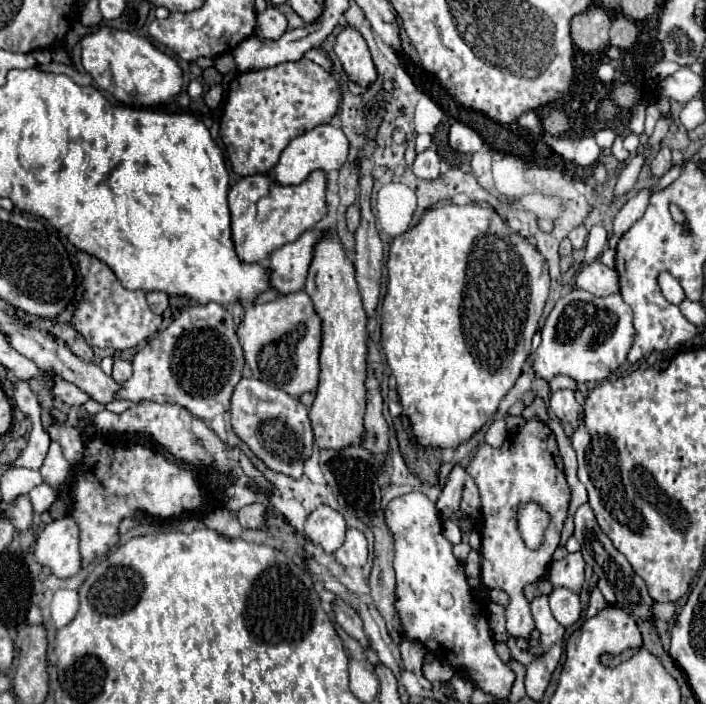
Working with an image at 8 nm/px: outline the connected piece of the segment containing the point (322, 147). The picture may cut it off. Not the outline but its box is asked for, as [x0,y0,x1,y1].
[270,124,348,186]

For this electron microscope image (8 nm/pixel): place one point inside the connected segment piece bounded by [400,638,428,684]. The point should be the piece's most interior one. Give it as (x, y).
(412, 651)

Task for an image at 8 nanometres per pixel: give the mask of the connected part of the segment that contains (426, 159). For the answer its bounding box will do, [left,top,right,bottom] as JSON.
[412,148,440,178]

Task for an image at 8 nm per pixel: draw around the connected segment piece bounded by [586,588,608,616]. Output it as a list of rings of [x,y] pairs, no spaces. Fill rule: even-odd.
[[[594,588],[594,590],[590,592],[590,606],[588,606],[586,614],[588,614],[588,616],[596,616],[596,614],[598,614],[600,610],[604,610],[606,606],[608,606],[608,604],[606,604],[602,592],[600,592],[598,588]]]

